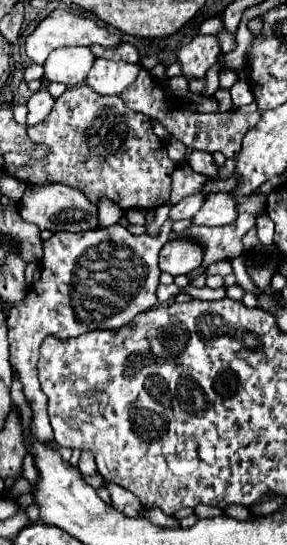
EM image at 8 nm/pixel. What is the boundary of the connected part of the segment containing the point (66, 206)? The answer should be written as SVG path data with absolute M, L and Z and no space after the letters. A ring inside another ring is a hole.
M51 183L51 185L29 185L21 197L19 213L23 221L37 225L41 231L89 231L97 227L97 207L89 203L89 199L63 183Z

